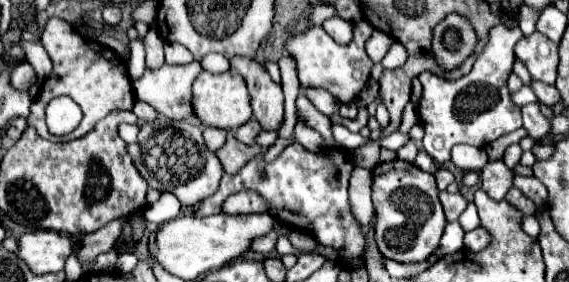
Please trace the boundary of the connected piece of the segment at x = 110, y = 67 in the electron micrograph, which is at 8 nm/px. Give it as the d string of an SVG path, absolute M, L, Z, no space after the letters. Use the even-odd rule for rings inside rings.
M62 18L48 20L42 32L42 46L46 48L54 68L52 68L52 74L42 82L40 94L36 96L30 108L30 116L28 116L28 124L32 124L42 138L52 140L52 142L70 142L70 140L86 136L96 126L96 122L100 122L112 110L132 110L134 92L132 92L132 82L128 76L126 64L108 46L102 46L94 40L88 40L80 32L74 32L72 24L68 24ZM56 96L70 96L84 112L80 126L66 136L54 136L46 128L44 108Z

